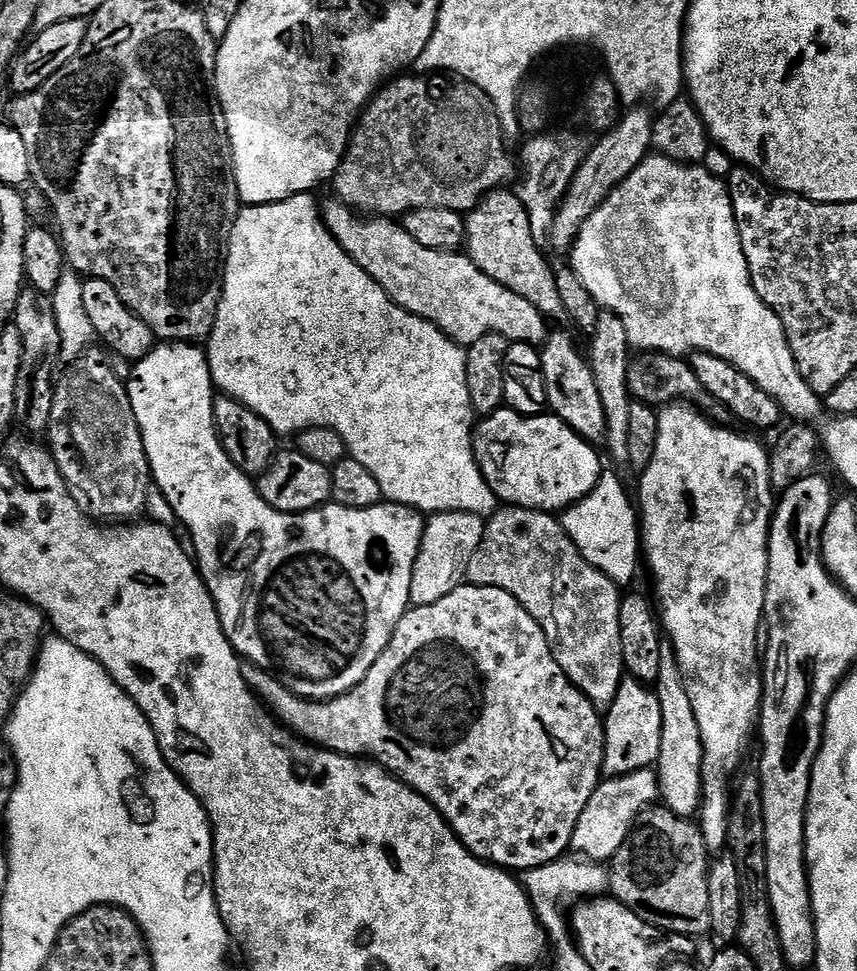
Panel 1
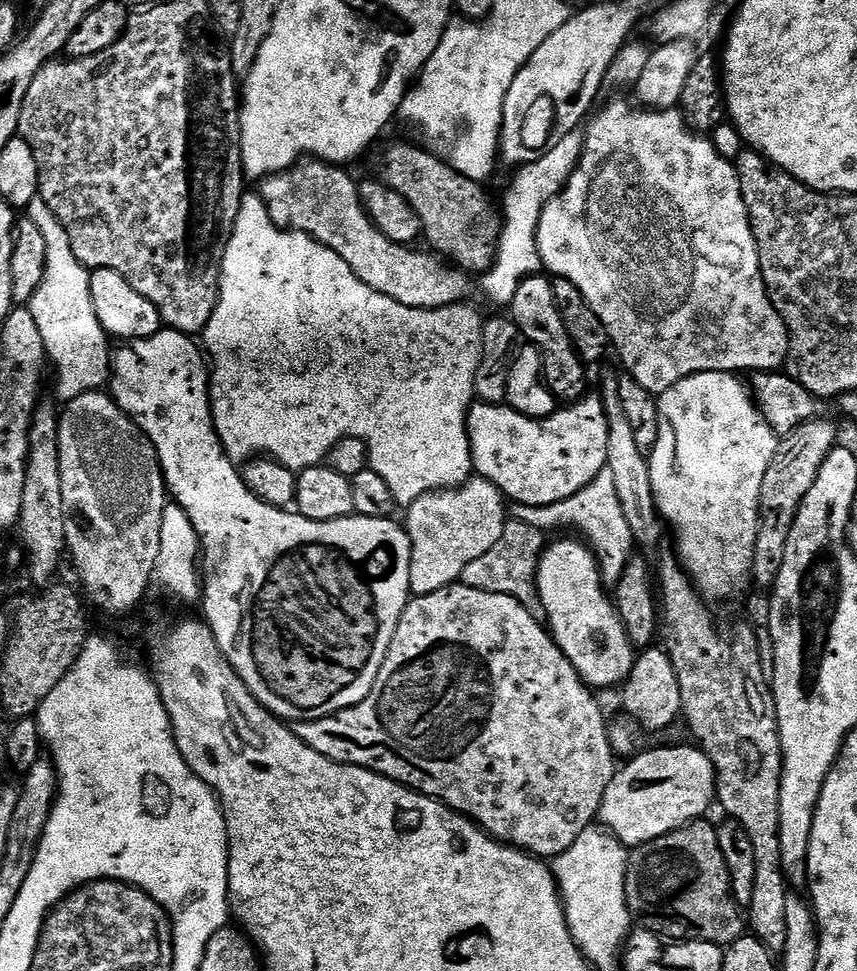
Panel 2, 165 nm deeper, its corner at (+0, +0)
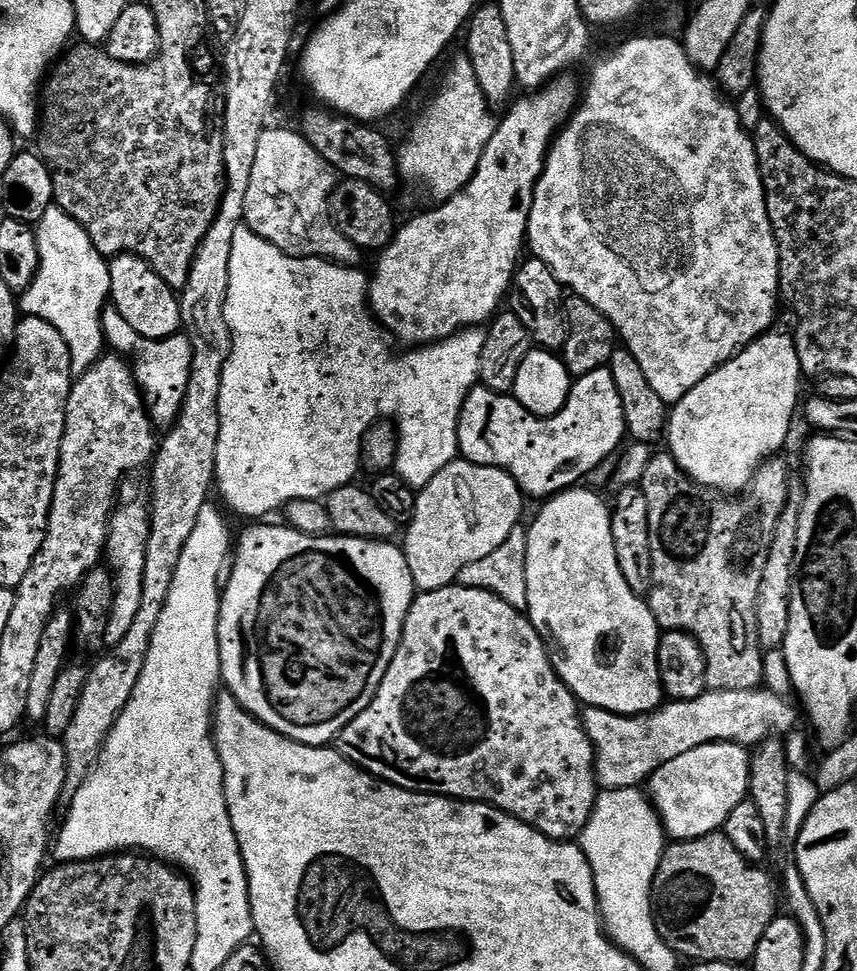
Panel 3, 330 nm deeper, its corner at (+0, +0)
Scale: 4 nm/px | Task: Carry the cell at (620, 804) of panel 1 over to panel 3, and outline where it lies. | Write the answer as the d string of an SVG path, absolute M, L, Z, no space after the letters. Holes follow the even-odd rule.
M707 744L698 750L689 750L678 758L670 758L666 766L658 766L646 782L646 792L652 801L656 815L664 826L664 831L673 841L693 840L719 832L724 827L730 810L738 806L748 796L748 774L751 768L749 749L740 744Z

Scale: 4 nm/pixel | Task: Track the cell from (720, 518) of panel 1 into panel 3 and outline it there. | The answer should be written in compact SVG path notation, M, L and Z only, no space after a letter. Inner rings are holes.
M769 330L753 344L746 345L733 360L715 368L698 386L671 405L666 429L667 451L693 484L717 494L739 494L747 488L760 465L775 457L779 453L776 451L787 442L792 432L792 415L795 412L797 415L802 400L802 373L795 339L789 333L787 336L776 331Z

